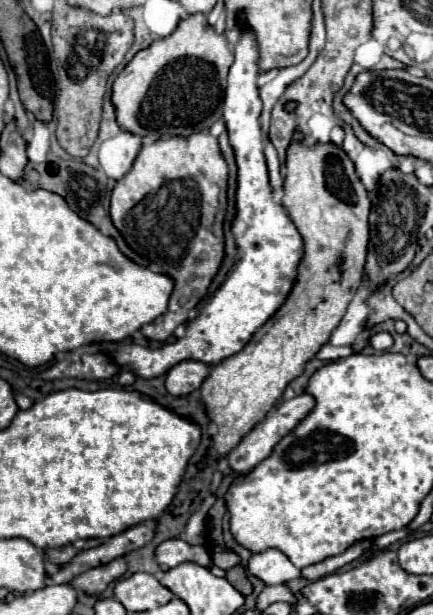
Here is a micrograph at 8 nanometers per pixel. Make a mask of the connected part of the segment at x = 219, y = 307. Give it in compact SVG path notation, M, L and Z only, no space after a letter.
M246 25L238 27L234 37L234 63L228 75L228 87L224 97L224 123L228 129L228 141L234 149L238 165L238 187L236 187L236 215L232 219L232 233L236 237L236 247L240 259L226 277L222 289L208 301L194 321L188 323L188 339L178 339L172 345L158 349L148 349L140 345L120 345L108 343L106 349L114 361L122 367L132 367L140 377L160 377L168 373L182 359L202 361L206 365L216 365L222 359L242 351L258 327L262 327L286 301L294 279L296 267L304 255L304 245L298 229L286 215L282 205L274 203L272 187L268 181L266 159L262 151L262 131L260 131L260 111L262 101L258 95L256 79L258 69L258 45L254 35Z

